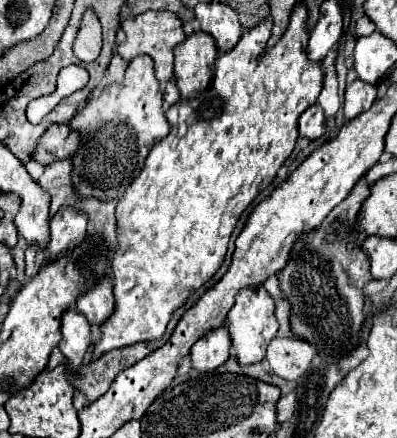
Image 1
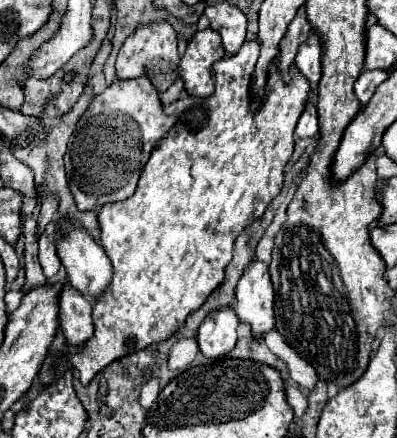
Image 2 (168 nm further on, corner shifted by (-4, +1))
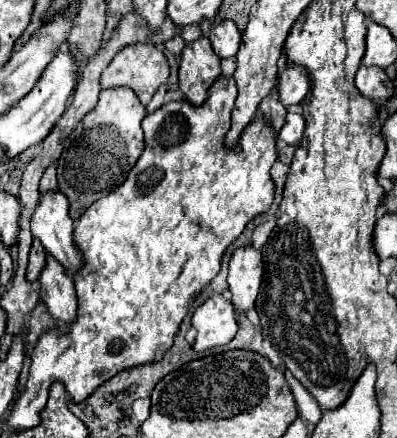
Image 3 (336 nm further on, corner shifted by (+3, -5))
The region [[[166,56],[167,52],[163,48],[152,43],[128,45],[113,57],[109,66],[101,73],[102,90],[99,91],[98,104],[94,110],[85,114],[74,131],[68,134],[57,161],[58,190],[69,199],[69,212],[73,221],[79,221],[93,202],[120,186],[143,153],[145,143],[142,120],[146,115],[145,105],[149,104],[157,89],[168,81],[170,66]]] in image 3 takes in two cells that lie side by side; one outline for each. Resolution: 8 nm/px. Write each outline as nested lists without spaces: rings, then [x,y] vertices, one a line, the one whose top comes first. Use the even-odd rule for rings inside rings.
[[[138,43],[125,46],[113,57],[109,66],[101,73],[100,85],[102,89],[127,87],[131,88],[141,104],[149,104],[157,89],[167,83],[170,66],[166,58],[167,52],[152,43]]]
[[[131,88],[102,89],[95,109],[85,114],[74,131],[68,134],[58,156],[56,172],[58,190],[69,199],[73,221],[79,221],[93,202],[110,194],[125,181],[144,150],[142,120],[145,115],[145,105]]]

